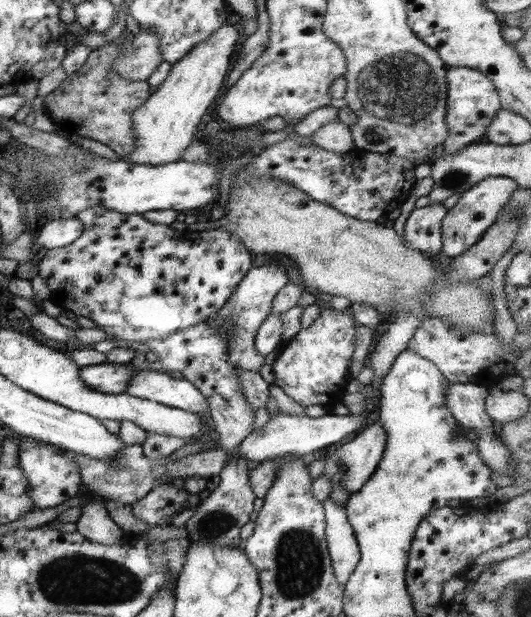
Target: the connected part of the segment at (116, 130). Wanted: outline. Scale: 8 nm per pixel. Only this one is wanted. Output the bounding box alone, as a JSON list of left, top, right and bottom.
[44,42,150,159]

